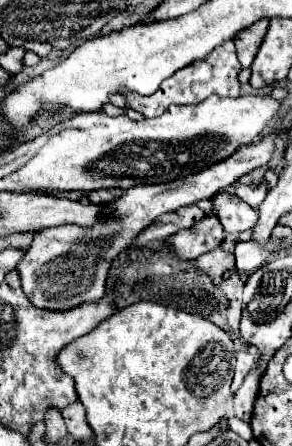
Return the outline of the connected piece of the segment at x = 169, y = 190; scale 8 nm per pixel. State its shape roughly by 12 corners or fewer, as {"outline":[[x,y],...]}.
{"outline":[[269,135],[185,179],[129,187],[97,227],[37,231],[17,265],[35,307],[99,301],[111,259],[159,215],[267,165]]}

